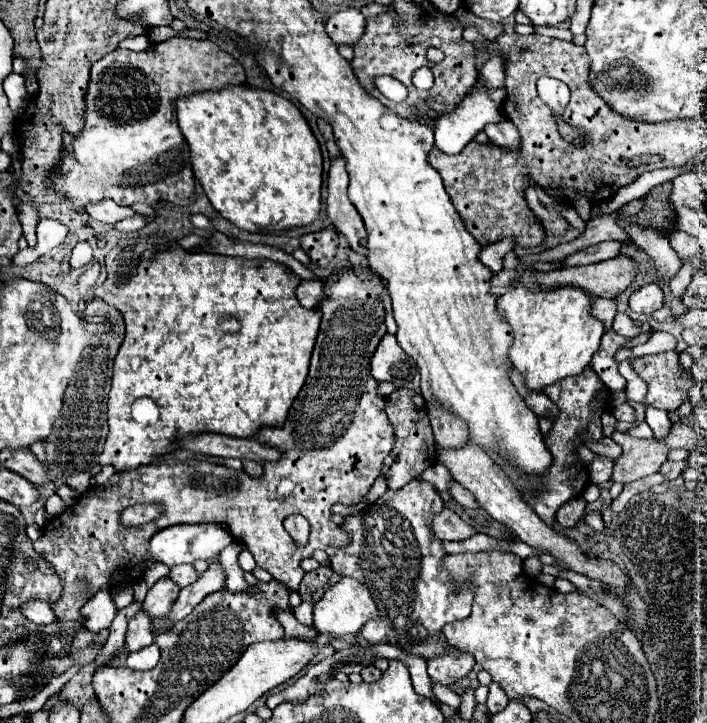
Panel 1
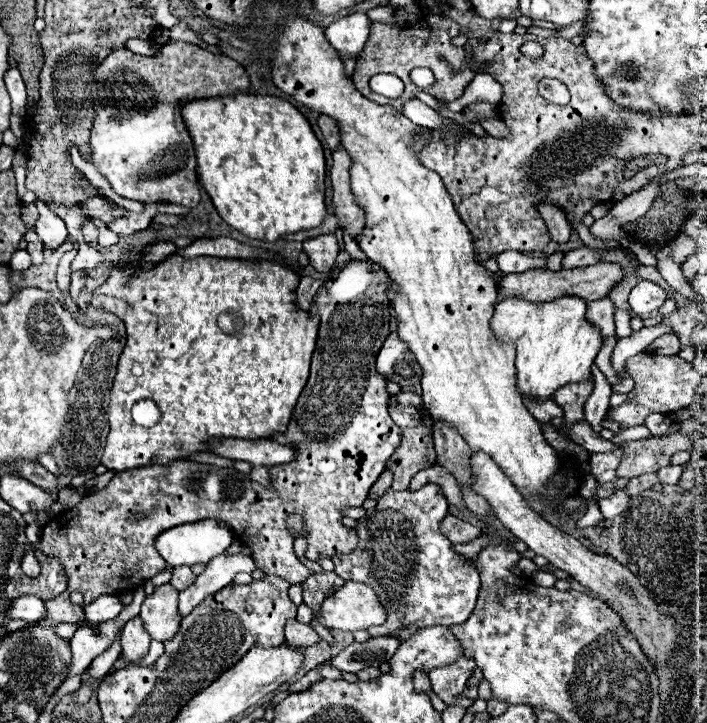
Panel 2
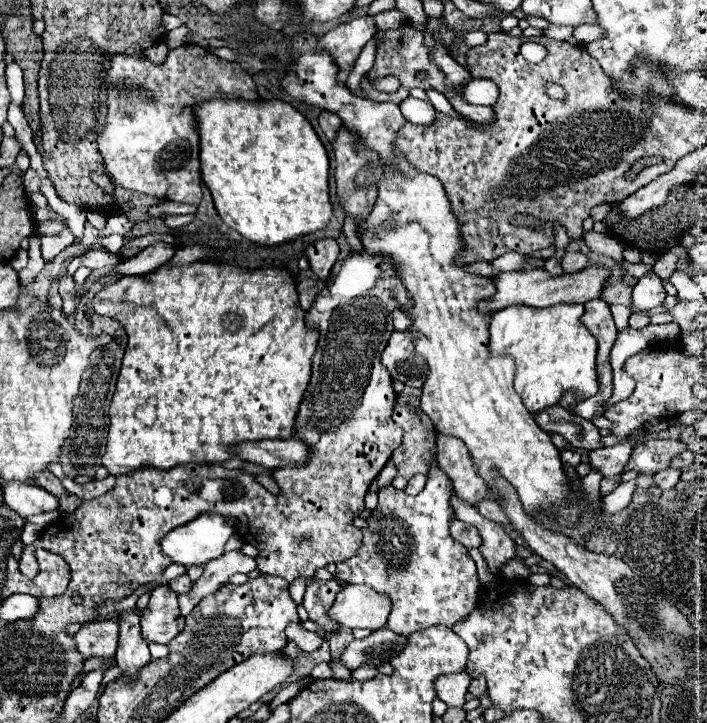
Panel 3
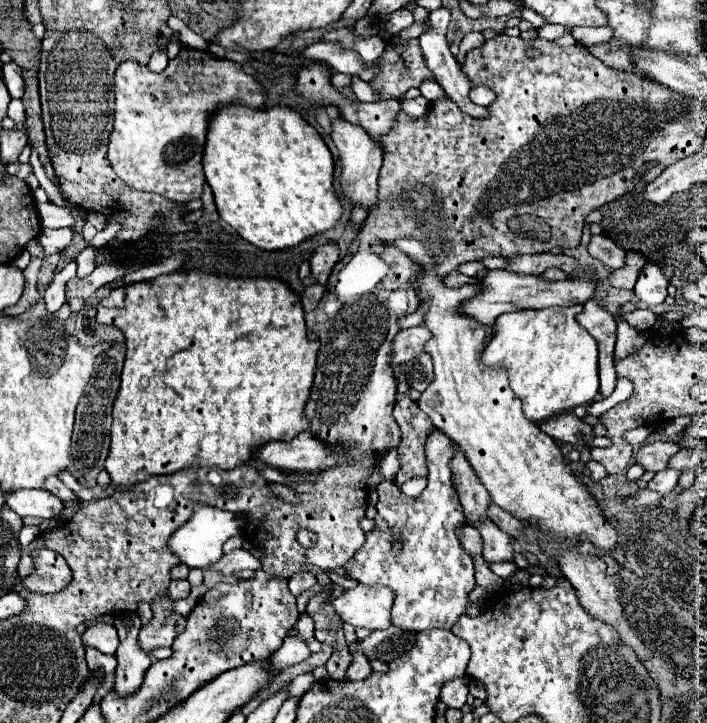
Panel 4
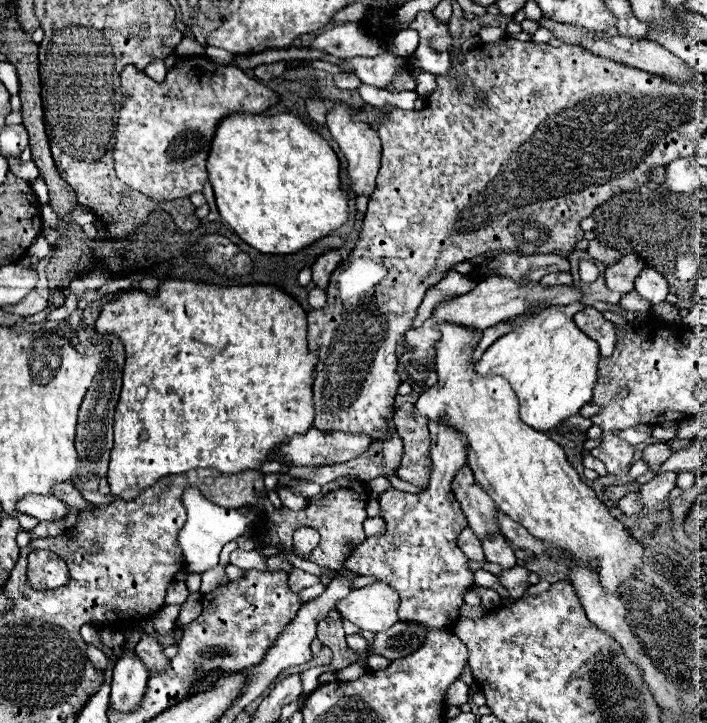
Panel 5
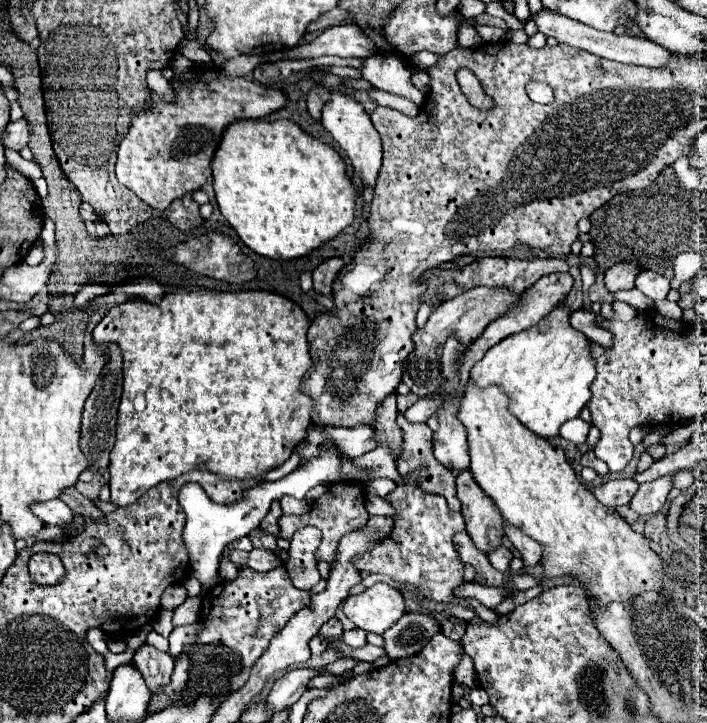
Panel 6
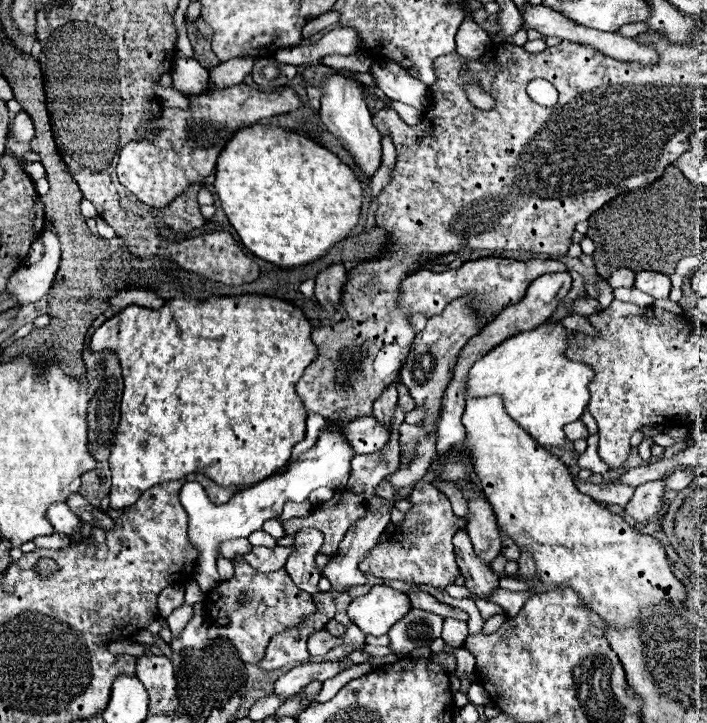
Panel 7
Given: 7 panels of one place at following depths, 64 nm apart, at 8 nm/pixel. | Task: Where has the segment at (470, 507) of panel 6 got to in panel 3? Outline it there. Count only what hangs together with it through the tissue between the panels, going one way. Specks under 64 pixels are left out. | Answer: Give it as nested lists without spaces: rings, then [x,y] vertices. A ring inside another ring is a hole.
[[[436,432],[436,462],[452,480],[456,494],[468,504],[476,504],[488,496],[486,482],[478,476],[470,452],[460,438]]]

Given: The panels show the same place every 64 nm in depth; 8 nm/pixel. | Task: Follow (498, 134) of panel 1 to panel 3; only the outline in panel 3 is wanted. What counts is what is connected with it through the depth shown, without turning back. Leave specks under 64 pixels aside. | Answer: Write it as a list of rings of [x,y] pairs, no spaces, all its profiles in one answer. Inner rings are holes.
[[[458,90],[452,98],[450,98],[450,104],[454,106],[456,112],[464,114],[466,118],[482,124],[482,126],[488,126],[490,122],[494,122],[494,112],[490,106],[474,106],[474,104],[468,104],[464,102],[464,92]]]

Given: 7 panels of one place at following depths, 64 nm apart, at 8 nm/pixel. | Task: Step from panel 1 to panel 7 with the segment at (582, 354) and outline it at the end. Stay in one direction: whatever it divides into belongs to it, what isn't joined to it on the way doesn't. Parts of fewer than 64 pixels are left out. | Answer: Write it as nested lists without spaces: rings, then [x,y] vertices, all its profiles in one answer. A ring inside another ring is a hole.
[[[558,320],[508,338],[470,368],[466,396],[500,394],[506,412],[528,430],[534,440],[546,448],[562,446],[566,440],[562,428],[580,420],[590,402],[588,384],[594,378],[592,366],[566,358],[570,338],[572,330],[564,328]]]

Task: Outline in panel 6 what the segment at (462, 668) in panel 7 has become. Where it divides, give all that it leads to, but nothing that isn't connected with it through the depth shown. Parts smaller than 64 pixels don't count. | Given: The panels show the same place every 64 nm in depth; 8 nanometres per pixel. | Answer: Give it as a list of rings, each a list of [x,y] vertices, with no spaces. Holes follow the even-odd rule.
[[[464,654],[460,662],[462,664],[460,664],[460,668],[456,668],[456,674],[454,674],[456,680],[460,684],[466,684],[468,688],[474,688],[476,686],[476,674],[474,674],[474,668],[472,668],[472,660],[468,660],[466,654]]]

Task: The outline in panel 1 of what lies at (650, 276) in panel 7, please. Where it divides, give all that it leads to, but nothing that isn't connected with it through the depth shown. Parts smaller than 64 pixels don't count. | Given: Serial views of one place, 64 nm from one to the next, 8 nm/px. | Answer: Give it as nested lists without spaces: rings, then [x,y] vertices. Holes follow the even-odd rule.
[[[646,284],[630,296],[630,310],[638,314],[654,314],[664,304],[664,292],[656,284]]]

